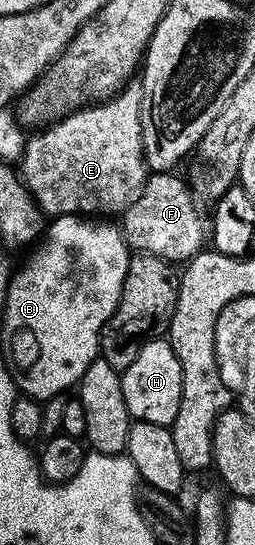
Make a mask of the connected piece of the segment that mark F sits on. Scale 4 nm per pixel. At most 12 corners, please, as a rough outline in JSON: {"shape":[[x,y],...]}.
{"shape":[[170,170],[146,175],[120,217],[133,252],[188,262],[206,213]]}

